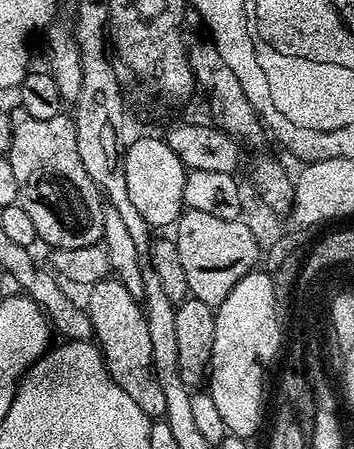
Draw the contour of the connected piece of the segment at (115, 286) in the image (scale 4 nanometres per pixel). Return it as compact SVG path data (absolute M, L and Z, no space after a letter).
M113 276L100 279L89 287L87 294L90 295L84 301L84 309L92 320L92 338L106 360L112 380L116 380L116 384L128 392L131 400L140 407L140 412L152 420L161 419L166 413L164 392L160 392L160 384L154 375L152 335L148 333L148 320L143 305L132 296L132 292L128 292L128 288L124 288L119 278Z

